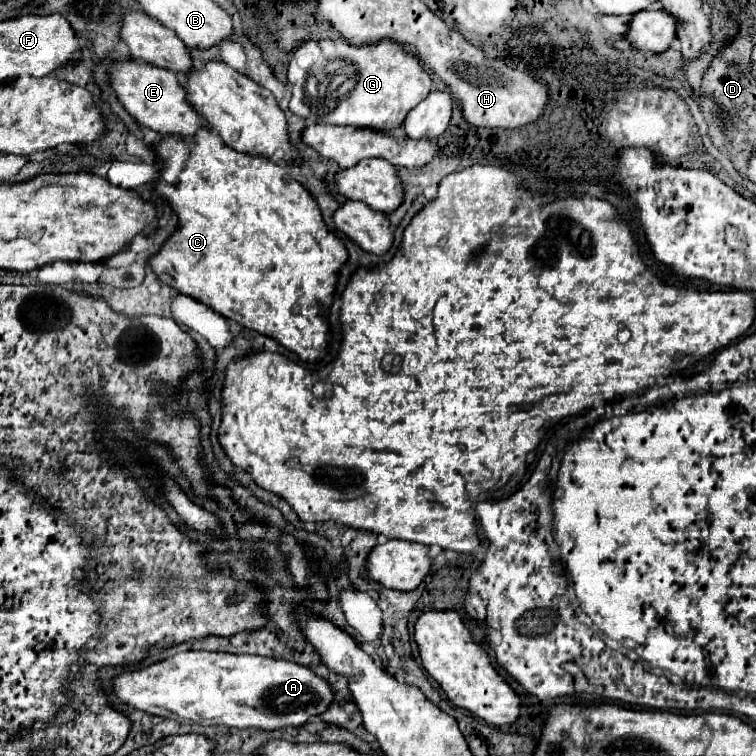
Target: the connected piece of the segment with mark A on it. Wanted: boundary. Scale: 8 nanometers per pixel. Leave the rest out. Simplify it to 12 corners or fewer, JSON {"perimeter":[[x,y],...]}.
{"perimeter":[[194,650],[118,676],[184,724],[304,726],[334,702],[302,664]]}

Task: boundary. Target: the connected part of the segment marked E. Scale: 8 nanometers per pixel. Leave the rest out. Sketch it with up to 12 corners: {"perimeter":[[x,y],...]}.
{"perimeter":[[118,62],[112,88],[124,108],[162,136],[194,136],[200,114],[178,76]]}

